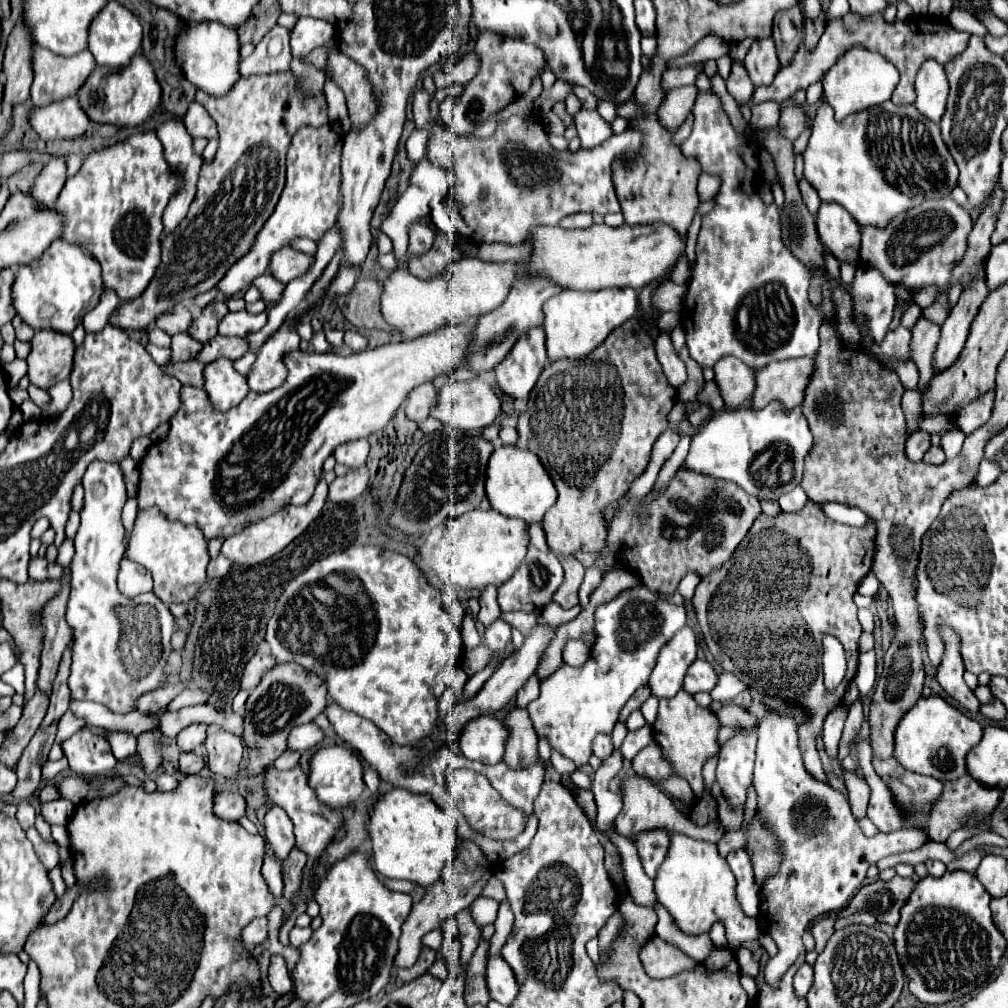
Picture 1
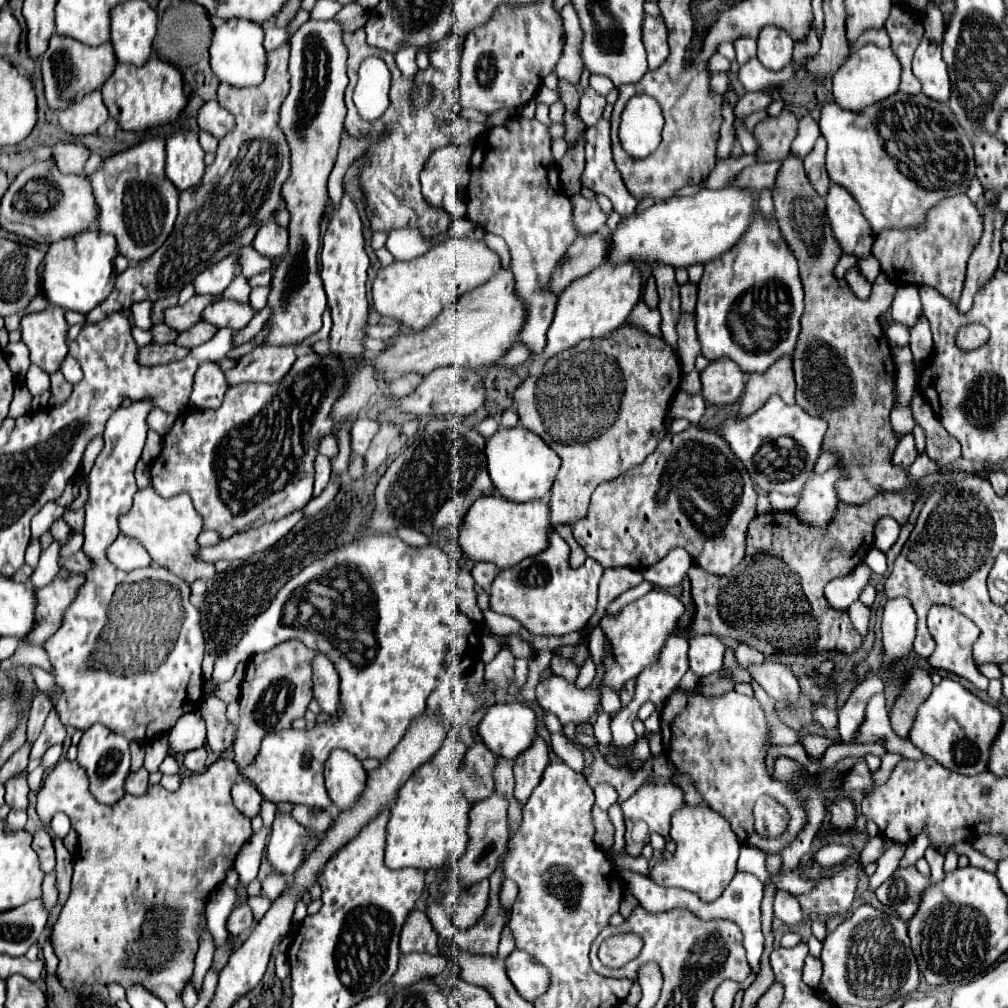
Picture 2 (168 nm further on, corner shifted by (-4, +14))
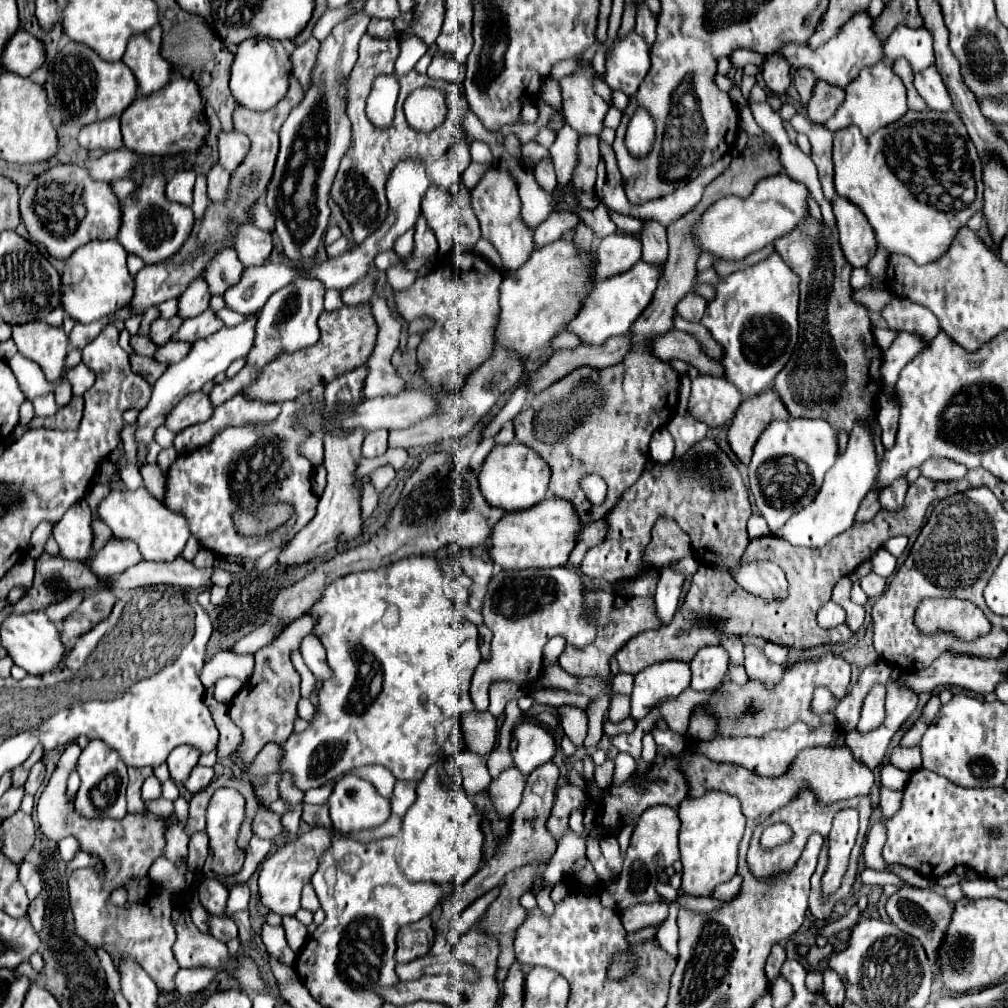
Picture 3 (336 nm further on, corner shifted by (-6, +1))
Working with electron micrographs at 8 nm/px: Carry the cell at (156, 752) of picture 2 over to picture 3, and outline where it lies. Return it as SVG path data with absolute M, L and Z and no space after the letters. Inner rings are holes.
M156 776L146 778L144 786L142 786L142 798L144 800L154 800L160 796L160 782L156 780Z

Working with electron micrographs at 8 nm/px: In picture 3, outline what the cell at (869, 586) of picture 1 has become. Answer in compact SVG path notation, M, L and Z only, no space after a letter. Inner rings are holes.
M880 548L874 556L872 556L872 572L882 576L882 578L890 578L896 570L896 558L886 552L884 548Z

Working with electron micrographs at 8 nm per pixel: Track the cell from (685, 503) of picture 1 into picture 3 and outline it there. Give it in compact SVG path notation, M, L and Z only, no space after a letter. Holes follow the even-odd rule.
M704 438L702 442L698 442L696 446L692 446L684 456L680 458L672 458L666 464L654 462L650 468L646 468L642 472L642 476L638 478L638 482L628 488L618 502L614 504L614 508L604 516L604 522L608 526L606 538L592 546L582 564L580 564L580 572L584 576L590 578L602 578L606 582L620 582L620 580L630 580L642 574L642 556L646 546L652 540L652 526L656 524L658 518L668 518L674 520L688 536L690 536L690 546L694 556L702 562L702 564L712 564L716 568L724 568L732 574L732 578L736 580L738 586L742 586L744 590L752 592L752 594L762 594L762 598L784 598L786 596L786 576L784 572L770 562L742 562L742 554L744 548L750 542L748 530L746 530L746 522L752 514L752 504L748 498L748 490L744 486L744 480L738 472L738 468L734 466L734 462L716 446L714 440Z

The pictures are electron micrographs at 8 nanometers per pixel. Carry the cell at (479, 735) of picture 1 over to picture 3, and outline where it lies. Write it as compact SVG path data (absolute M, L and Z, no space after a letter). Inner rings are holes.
M520 722L512 730L510 752L514 758L514 766L524 776L528 776L536 766L554 758L556 746L552 734L544 726L532 722Z

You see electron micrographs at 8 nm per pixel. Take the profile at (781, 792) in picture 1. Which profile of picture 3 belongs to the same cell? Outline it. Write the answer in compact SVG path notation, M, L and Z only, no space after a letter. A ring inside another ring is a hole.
M746 646L744 654L746 654L744 668L746 668L746 674L750 680L760 680L764 686L768 686L768 690L772 690L776 686L776 682L782 680L786 666L778 666L778 664L768 662L762 654L762 648Z

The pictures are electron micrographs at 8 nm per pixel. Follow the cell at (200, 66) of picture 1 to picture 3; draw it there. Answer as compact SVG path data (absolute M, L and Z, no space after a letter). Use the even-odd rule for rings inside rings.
M248 38L236 46L236 54L230 66L230 90L238 104L252 110L268 110L288 90L290 58L284 46L274 38Z

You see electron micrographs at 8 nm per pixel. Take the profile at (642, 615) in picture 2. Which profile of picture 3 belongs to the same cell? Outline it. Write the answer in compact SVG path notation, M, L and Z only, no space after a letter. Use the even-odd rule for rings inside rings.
M664 568L660 572L660 580L658 580L658 588L656 588L656 614L662 622L662 626L668 626L676 614L678 608L678 598L680 598L680 588L684 584L684 576Z

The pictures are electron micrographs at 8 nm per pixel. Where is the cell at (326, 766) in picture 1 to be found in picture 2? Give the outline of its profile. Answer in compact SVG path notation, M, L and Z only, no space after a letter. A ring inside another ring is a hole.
M334 749L326 761L324 777L328 797L340 811L352 809L362 799L368 781L368 773L364 771L360 759L344 749Z

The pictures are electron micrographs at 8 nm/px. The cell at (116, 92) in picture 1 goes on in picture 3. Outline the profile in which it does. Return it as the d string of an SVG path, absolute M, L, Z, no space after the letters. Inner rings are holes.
M174 76L156 94L136 94L134 102L120 116L120 128L124 146L136 154L168 156L200 148L208 134L208 122L204 124L204 110L200 102L198 84L190 78Z

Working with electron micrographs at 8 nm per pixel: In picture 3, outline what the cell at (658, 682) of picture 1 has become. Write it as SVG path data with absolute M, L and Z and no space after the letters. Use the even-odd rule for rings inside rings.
M664 660L656 662L634 676L632 718L638 722L658 708L664 700L676 698L690 686L691 671L688 662Z

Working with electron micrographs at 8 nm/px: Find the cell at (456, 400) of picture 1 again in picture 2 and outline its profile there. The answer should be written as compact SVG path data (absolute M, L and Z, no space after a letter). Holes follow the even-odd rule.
M440 367L430 371L426 377L422 377L422 385L418 389L402 399L396 401L396 409L410 413L410 415L426 415L426 417L440 417L440 415L472 415L484 405L486 389L484 389L484 377L476 371L466 371L464 367Z

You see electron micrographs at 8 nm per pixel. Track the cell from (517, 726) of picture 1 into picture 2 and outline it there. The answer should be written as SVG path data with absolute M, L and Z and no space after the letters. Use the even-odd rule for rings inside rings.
M536 737L534 743L514 761L514 775L516 775L516 787L514 787L514 799L520 805L526 805L530 799L530 793L534 791L534 785L542 779L542 773L548 765L548 747L546 743Z

